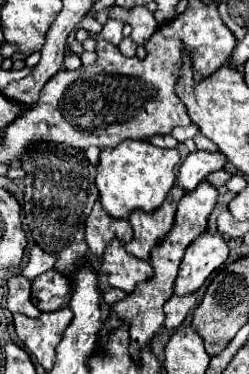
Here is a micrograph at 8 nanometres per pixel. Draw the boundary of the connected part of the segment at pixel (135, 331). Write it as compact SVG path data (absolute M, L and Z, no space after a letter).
M202 182L194 192L188 192L176 210L176 220L172 230L164 236L164 240L156 246L156 250L152 250L150 254L150 264L154 268L154 276L148 282L142 282L134 288L132 294L128 294L124 300L120 300L118 304L112 306L110 316L106 320L106 326L100 330L100 342L104 342L104 334L108 334L108 330L112 330L112 326L120 326L122 320L130 322L130 354L134 358L140 356L140 350L148 344L148 340L162 328L164 324L164 312L162 306L164 302L172 296L172 284L176 280L178 274L178 266L182 262L184 250L186 246L196 240L204 230L206 230L206 220L210 216L210 212L214 210L218 200L218 192L214 186L210 186L208 182Z

